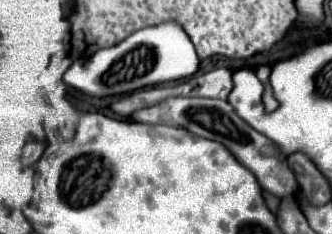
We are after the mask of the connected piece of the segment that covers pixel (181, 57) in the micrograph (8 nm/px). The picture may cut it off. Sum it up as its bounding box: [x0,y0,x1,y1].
[121,20,199,86]

